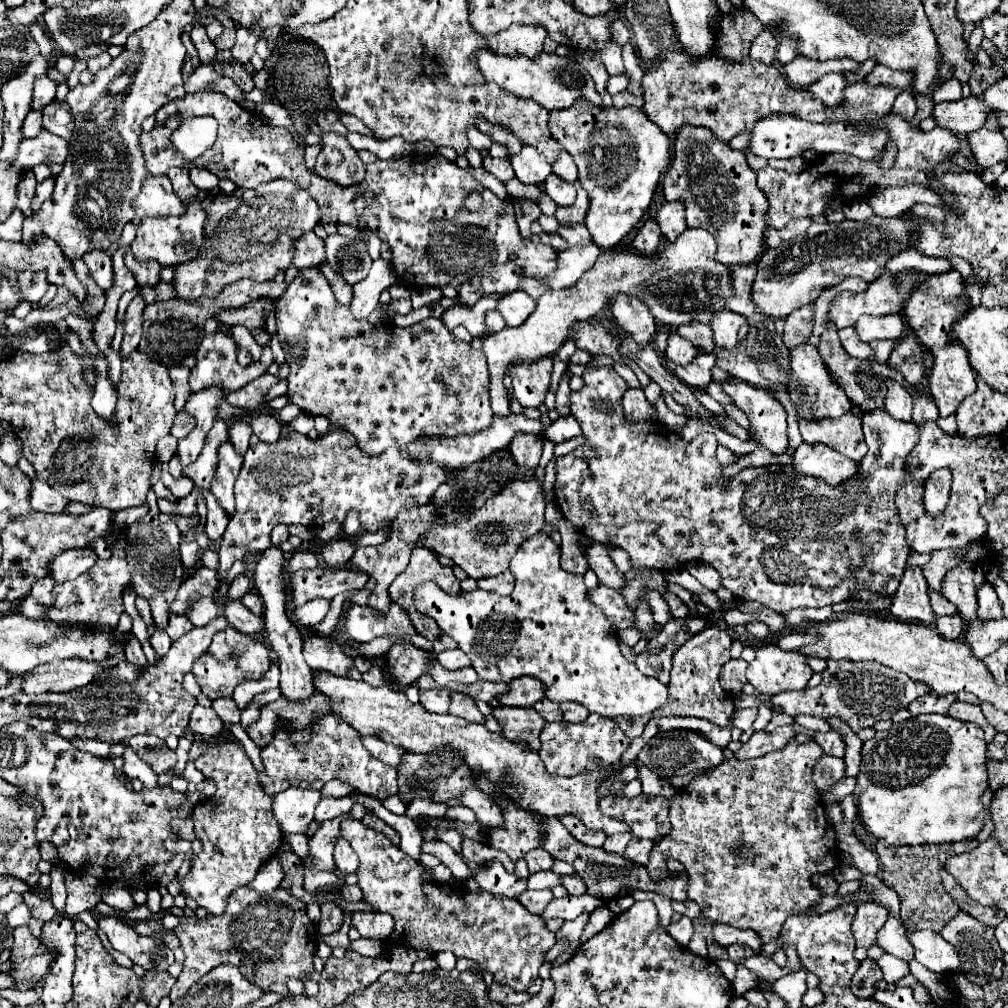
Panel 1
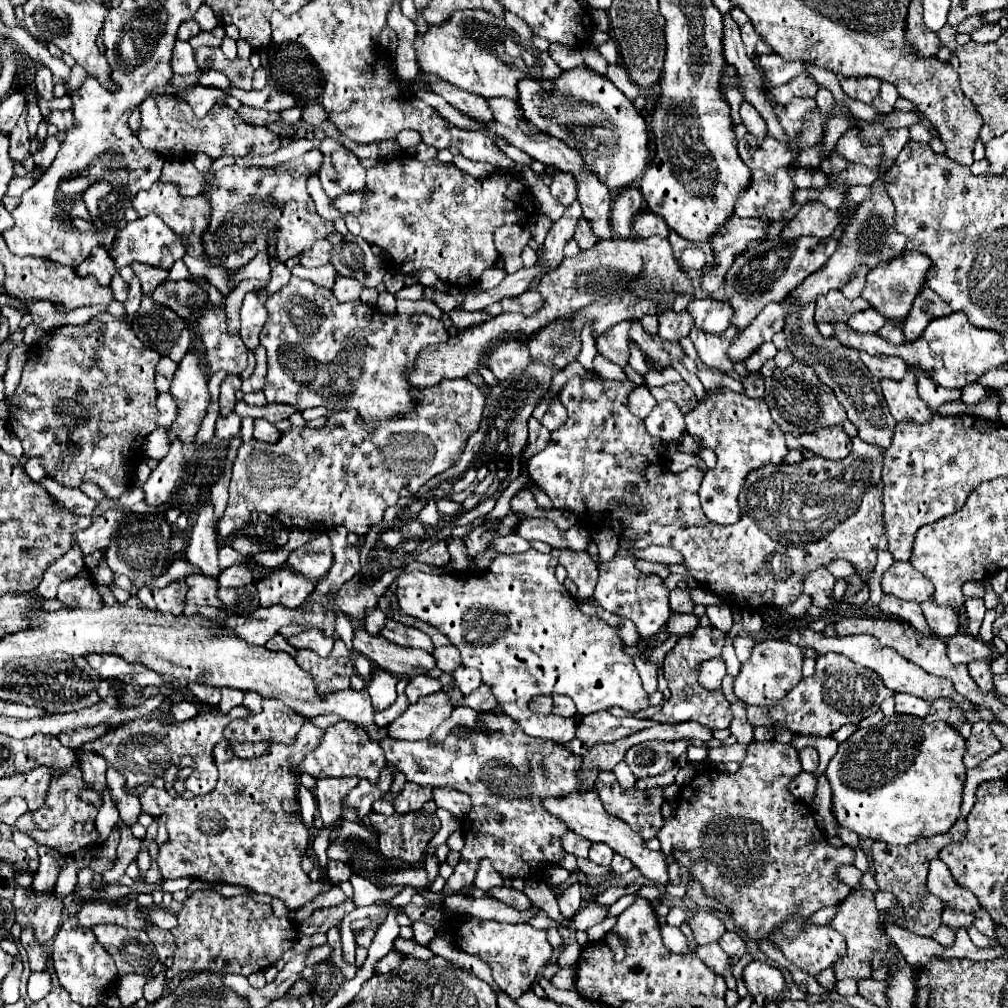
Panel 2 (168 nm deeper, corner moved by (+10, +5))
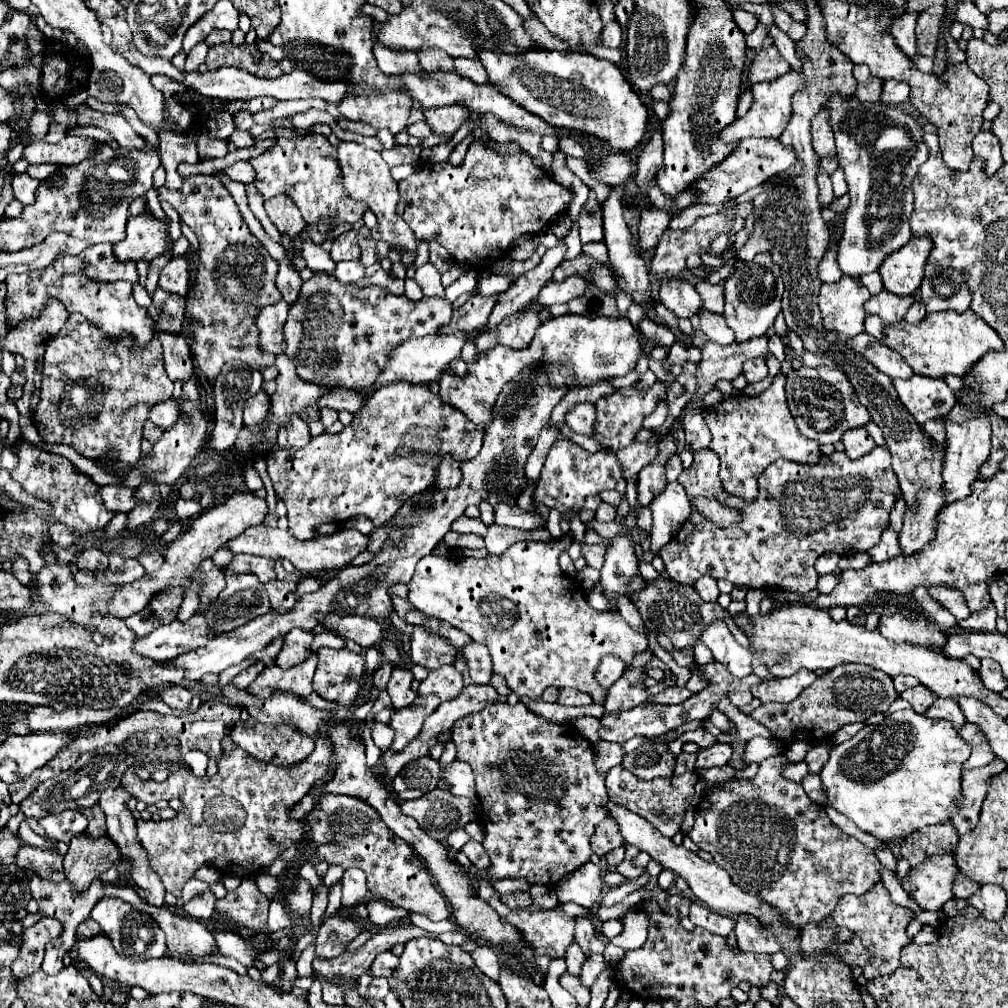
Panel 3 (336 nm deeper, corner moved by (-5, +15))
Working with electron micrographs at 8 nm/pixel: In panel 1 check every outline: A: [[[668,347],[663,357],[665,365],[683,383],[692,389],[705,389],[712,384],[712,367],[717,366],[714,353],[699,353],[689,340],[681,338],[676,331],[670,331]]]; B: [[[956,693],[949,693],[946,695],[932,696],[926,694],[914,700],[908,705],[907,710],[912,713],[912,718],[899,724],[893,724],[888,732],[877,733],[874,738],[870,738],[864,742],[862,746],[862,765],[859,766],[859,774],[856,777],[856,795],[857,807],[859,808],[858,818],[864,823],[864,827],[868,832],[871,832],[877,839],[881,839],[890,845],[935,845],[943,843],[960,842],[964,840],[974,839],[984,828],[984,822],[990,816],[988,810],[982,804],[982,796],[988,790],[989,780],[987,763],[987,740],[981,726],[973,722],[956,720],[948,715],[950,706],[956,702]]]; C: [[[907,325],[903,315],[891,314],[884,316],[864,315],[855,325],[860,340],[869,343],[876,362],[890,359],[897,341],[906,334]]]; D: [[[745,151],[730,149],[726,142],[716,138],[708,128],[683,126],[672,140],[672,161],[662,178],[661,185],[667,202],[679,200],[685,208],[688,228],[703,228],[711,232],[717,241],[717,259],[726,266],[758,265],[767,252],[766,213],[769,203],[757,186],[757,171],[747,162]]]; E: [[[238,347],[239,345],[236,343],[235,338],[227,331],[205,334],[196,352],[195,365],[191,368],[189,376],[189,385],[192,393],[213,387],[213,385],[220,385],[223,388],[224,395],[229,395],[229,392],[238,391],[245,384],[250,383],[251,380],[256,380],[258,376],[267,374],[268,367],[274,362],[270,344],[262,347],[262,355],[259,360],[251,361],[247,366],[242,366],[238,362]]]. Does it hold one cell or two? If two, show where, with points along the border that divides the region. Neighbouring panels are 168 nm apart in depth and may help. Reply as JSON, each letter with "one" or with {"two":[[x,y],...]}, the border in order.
{"A":{"two":[[699,353],[684,364],[676,364],[667,359],[664,360]]},"B":{"two":[[947,715],[923,713],[912,717]]},"C":{"two":[[897,340],[873,340],[869,343]]},"D":"one","E":"one"}

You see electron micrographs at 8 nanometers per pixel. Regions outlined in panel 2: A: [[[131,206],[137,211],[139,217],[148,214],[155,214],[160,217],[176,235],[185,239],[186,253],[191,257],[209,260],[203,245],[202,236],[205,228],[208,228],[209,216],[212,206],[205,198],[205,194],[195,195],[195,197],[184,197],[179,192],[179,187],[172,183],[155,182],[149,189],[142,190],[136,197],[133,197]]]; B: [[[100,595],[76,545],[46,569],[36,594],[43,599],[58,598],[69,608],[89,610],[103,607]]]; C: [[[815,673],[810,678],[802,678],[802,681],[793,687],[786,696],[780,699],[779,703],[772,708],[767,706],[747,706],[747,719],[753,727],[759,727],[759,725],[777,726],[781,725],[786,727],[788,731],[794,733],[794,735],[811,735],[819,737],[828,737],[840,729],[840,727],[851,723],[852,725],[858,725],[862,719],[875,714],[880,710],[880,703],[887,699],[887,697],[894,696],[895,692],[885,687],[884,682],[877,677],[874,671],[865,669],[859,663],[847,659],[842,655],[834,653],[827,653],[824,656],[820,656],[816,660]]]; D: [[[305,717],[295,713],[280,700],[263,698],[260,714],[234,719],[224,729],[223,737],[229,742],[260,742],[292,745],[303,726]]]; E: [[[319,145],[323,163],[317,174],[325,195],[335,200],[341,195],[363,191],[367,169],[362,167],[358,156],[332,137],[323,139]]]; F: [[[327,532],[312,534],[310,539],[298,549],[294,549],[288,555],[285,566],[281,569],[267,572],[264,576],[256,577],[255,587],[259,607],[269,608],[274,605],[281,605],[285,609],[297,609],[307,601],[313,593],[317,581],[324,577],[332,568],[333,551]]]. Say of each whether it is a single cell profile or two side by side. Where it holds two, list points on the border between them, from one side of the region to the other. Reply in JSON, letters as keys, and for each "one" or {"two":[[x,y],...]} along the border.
{"A":"one","B":{"two":[[84,568],[58,586],[56,591],[57,597]]},"C":"one","D":"one","E":"one","F":{"two":[[284,567],[286,566],[290,570],[316,582]]}}

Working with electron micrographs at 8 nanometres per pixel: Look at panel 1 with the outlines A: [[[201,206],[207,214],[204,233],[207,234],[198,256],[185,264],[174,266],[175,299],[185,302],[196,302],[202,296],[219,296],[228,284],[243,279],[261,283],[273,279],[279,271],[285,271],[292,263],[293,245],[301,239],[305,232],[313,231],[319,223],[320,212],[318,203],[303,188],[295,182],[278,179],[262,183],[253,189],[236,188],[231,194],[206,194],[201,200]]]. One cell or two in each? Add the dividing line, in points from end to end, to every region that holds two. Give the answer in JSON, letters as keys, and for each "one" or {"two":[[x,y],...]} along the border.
{"A":"one"}

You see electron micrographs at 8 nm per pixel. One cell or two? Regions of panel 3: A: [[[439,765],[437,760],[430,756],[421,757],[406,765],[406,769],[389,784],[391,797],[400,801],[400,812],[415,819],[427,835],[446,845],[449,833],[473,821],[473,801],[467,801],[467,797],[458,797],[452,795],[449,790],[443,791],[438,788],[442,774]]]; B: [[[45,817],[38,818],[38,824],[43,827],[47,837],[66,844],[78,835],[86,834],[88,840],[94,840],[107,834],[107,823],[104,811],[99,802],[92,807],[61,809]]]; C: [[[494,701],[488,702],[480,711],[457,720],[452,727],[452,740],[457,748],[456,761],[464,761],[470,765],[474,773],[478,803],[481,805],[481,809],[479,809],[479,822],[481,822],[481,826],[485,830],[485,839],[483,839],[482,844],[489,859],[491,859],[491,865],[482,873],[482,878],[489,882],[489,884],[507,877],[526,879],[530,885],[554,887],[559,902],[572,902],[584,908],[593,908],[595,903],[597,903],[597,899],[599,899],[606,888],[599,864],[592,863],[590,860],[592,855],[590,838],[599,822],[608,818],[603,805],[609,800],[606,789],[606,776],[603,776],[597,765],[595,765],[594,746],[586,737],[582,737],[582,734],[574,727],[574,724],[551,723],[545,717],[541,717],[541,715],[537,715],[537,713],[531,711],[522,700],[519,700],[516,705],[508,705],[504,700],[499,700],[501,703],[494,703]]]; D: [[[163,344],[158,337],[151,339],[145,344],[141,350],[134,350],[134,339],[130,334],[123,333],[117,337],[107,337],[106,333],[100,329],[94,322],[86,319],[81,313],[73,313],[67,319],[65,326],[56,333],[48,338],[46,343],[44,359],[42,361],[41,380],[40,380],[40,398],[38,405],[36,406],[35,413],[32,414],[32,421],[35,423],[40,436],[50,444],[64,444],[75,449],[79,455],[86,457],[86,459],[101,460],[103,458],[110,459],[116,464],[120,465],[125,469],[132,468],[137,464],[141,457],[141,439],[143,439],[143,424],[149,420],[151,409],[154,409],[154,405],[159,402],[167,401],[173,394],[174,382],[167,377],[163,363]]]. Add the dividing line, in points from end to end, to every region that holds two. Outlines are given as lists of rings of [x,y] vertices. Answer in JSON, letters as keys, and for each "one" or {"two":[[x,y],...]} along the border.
{"A":{"two":[[437,788],[433,788],[417,798],[400,802]]},"B":{"two":[[76,808],[86,818],[87,826],[83,832]]},"C":{"two":[[590,860],[567,872],[553,886]]},"D":"one"}

